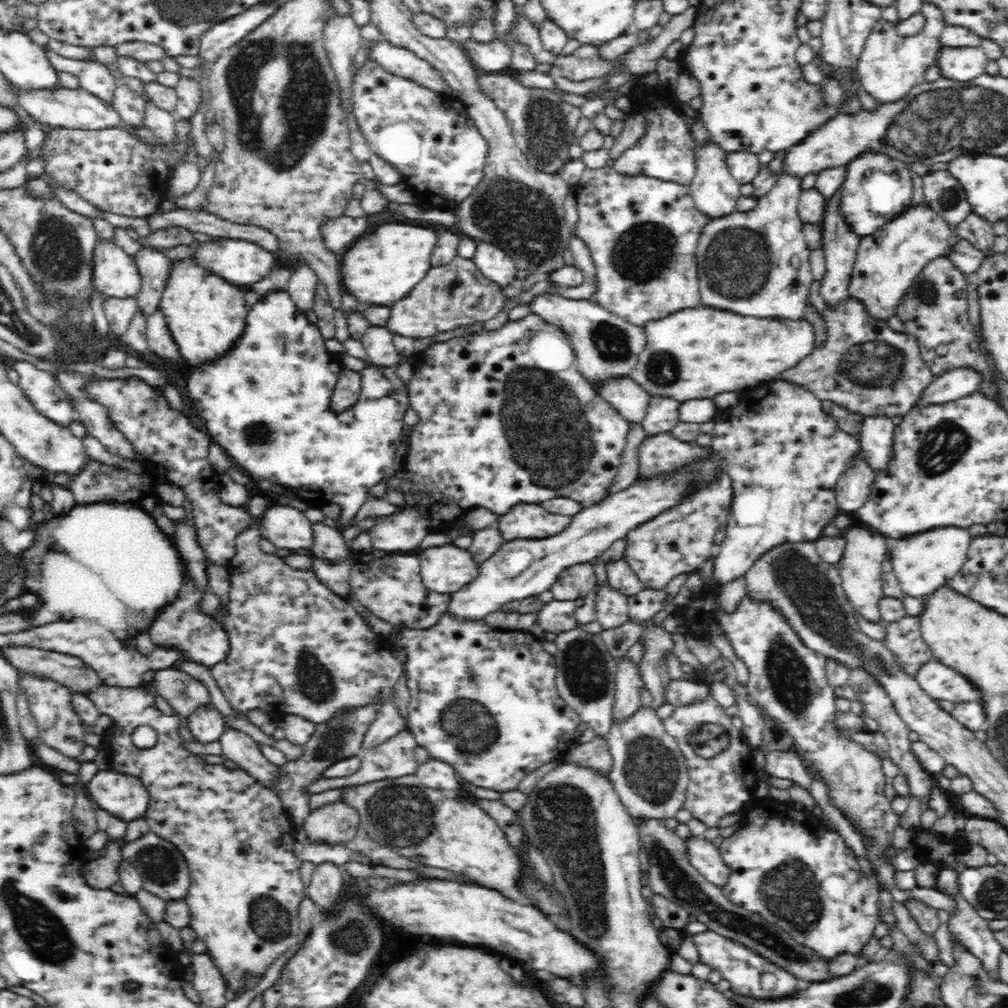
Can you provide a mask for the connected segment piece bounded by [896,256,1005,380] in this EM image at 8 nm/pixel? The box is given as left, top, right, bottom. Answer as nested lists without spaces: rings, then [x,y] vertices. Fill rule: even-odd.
[[[938,256],[922,269],[912,292],[898,308],[896,317],[902,321],[904,333],[917,339],[920,357],[935,377],[947,371],[966,368],[978,374],[1005,380],[983,342],[980,326],[976,330],[976,326],[970,324],[967,318],[967,284],[965,273],[948,256]]]

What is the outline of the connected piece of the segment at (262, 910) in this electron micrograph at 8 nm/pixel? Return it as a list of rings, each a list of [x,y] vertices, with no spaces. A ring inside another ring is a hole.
[[[142,685],[138,687],[106,686],[96,692],[90,692],[86,696],[96,703],[96,707],[100,709],[100,714],[111,716],[113,720],[112,726],[108,728],[105,735],[106,740],[109,741],[109,745],[106,748],[109,749],[113,760],[110,770],[124,772],[125,774],[136,776],[141,780],[150,794],[150,803],[143,818],[150,825],[151,832],[165,840],[170,840],[182,852],[182,855],[186,857],[186,861],[190,865],[192,884],[190,884],[188,896],[183,900],[188,903],[191,913],[190,927],[197,933],[198,939],[204,940],[206,953],[211,956],[212,962],[214,962],[217,969],[221,972],[228,990],[234,990],[236,997],[241,995],[243,993],[242,990],[248,988],[248,980],[250,978],[261,978],[280,956],[284,955],[286,951],[295,949],[304,938],[304,932],[300,930],[297,921],[300,902],[305,897],[305,887],[302,885],[302,879],[300,879],[300,866],[302,862],[293,855],[294,838],[296,838],[297,830],[285,814],[281,798],[276,792],[263,788],[256,779],[249,776],[244,770],[226,768],[223,764],[206,763],[200,755],[195,755],[187,750],[184,747],[185,742],[182,740],[179,731],[180,727],[184,725],[182,719],[176,716],[168,716],[161,710],[158,710],[154,704],[154,697]],[[142,725],[151,726],[157,732],[158,740],[152,748],[138,748],[132,742],[132,732],[134,732],[135,728]]]

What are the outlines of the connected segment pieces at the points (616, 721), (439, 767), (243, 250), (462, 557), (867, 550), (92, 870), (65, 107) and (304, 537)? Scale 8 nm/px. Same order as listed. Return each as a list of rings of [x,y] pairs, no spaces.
[[[652,707],[637,708],[627,717],[612,717],[607,734],[612,768],[607,778],[636,820],[674,818],[684,807],[689,771],[679,743],[665,729],[663,719]]]
[[[429,758],[419,764],[416,768],[416,776],[425,786],[438,790],[458,790],[463,780],[450,763],[435,758]]]
[[[224,237],[198,245],[192,256],[196,256],[198,263],[206,265],[206,267],[217,272],[218,275],[224,277],[230,283],[244,284],[244,286],[266,278],[268,273],[275,269],[274,262],[276,262],[276,256],[272,251],[266,250],[262,245],[256,244],[254,241]]]
[[[452,543],[419,550],[418,555],[424,585],[434,592],[451,595],[481,572],[480,561],[474,559],[473,553]]]
[[[860,528],[848,530],[841,535],[846,539],[846,546],[838,562],[838,570],[844,592],[862,619],[878,623],[881,621],[880,600],[885,597],[882,564],[887,558],[886,546],[878,534]]]
[[[108,839],[108,842],[102,846],[106,850],[106,855],[89,860],[81,867],[81,875],[92,888],[108,890],[114,884],[120,883],[118,865],[122,860],[123,846],[121,840]]]
[[[8,82],[9,90],[16,94],[18,105],[20,105],[30,116],[38,121],[52,126],[52,128],[77,128],[77,129],[103,129],[108,127],[122,128],[119,114],[114,107],[110,107],[104,101],[90,94],[86,89],[78,86],[76,88],[46,87],[37,89],[24,89],[18,85]]]
[[[272,503],[260,517],[261,536],[276,548],[309,551],[314,544],[314,529],[304,512],[291,505]]]

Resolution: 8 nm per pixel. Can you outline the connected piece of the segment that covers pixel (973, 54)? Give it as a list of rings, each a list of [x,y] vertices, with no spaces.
[[[943,47],[937,56],[936,65],[941,70],[941,76],[950,80],[968,82],[986,72],[989,58],[982,47]]]

